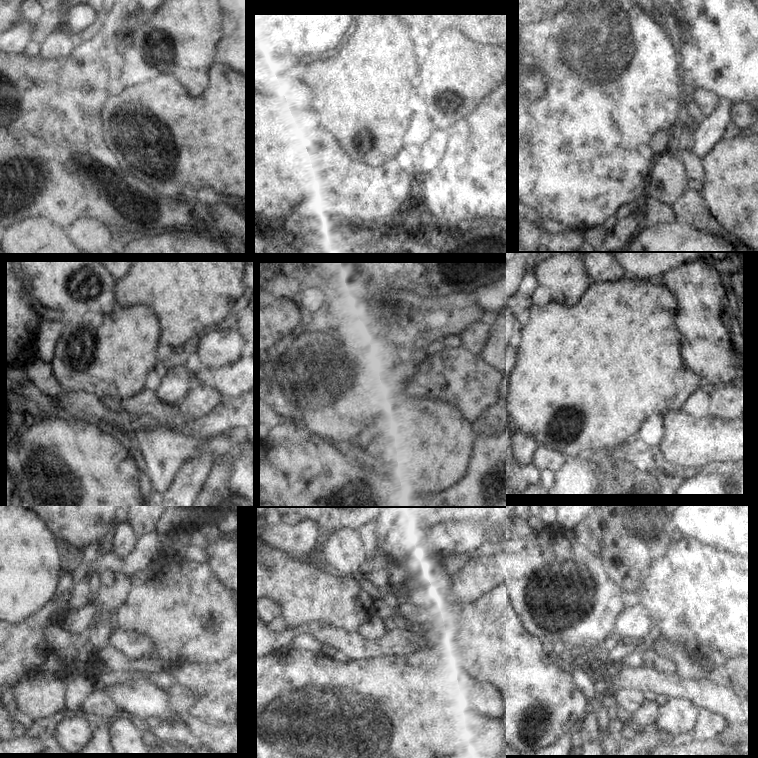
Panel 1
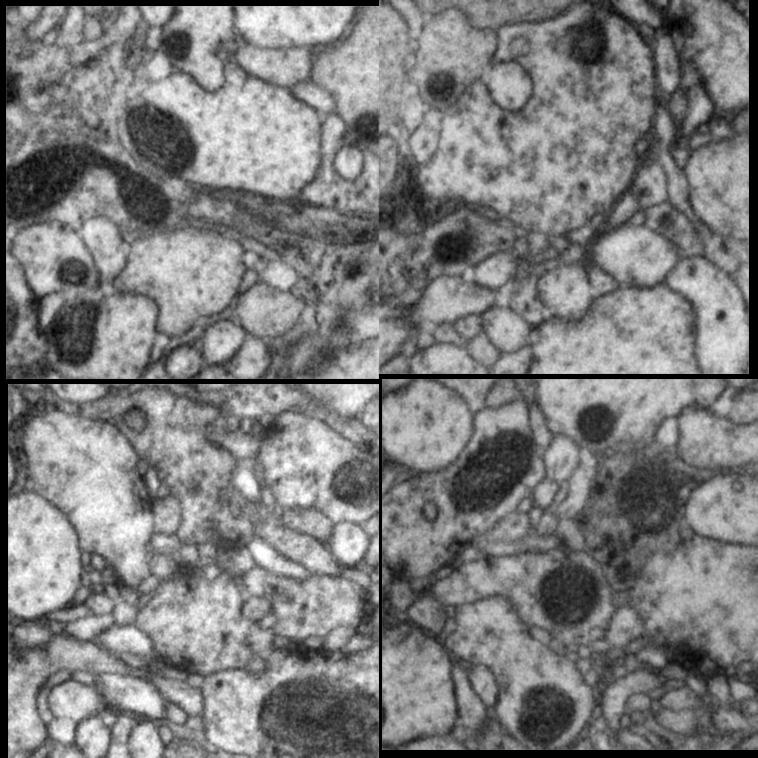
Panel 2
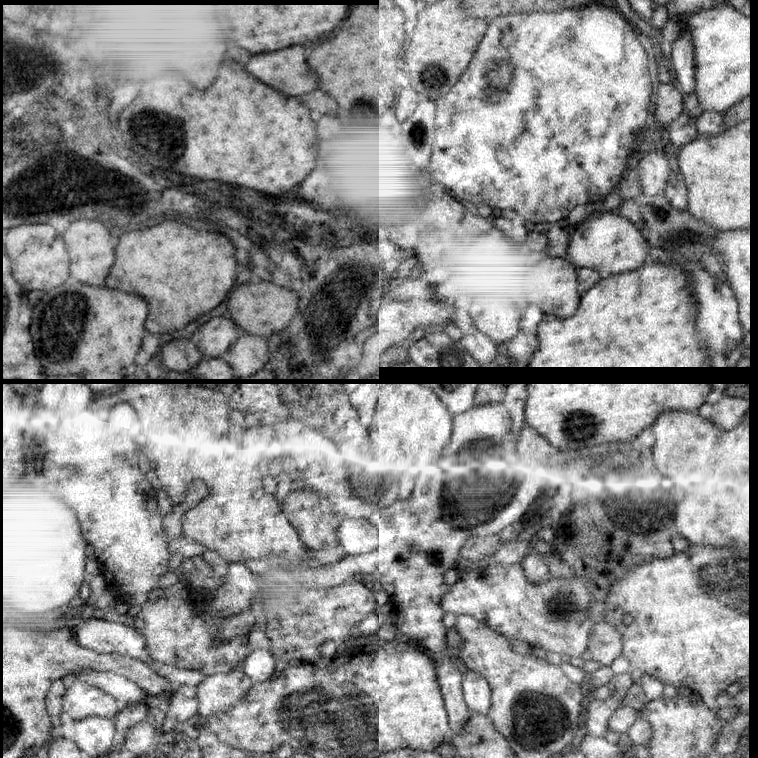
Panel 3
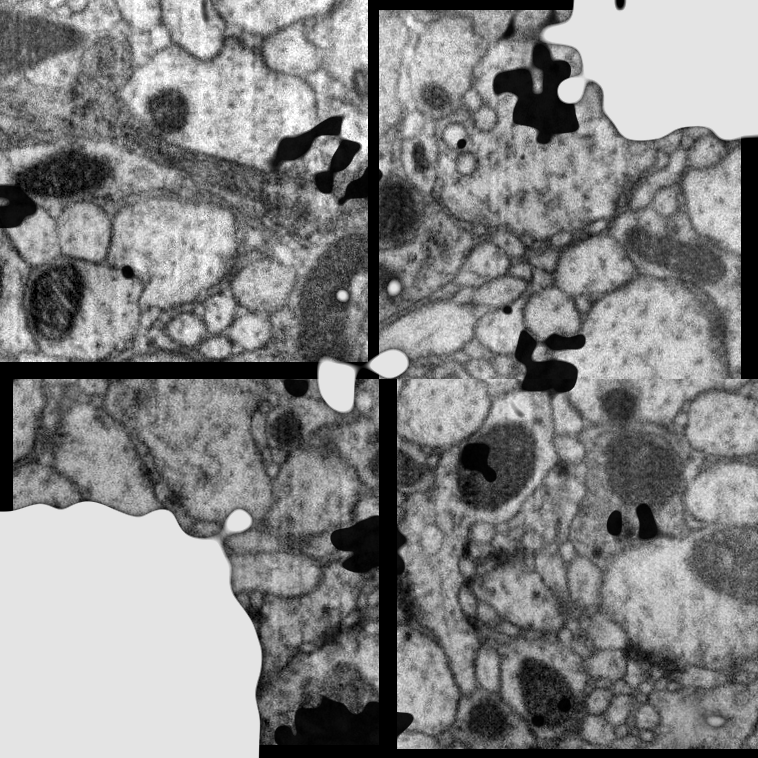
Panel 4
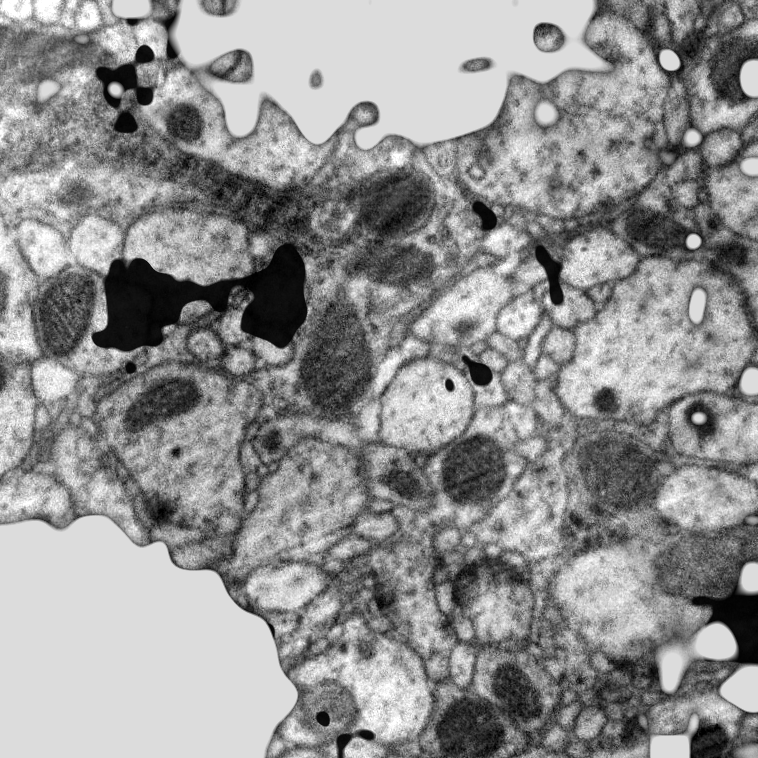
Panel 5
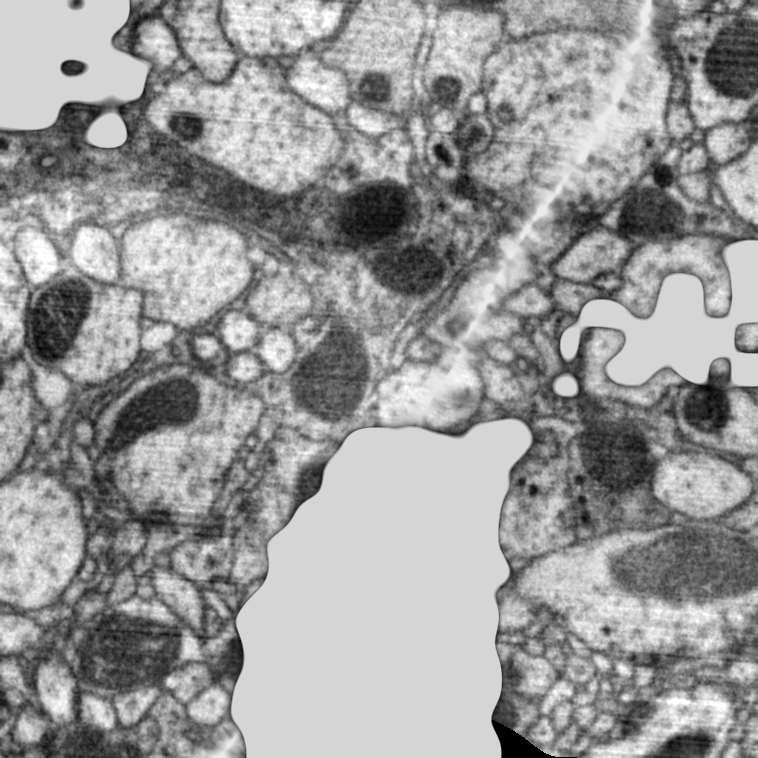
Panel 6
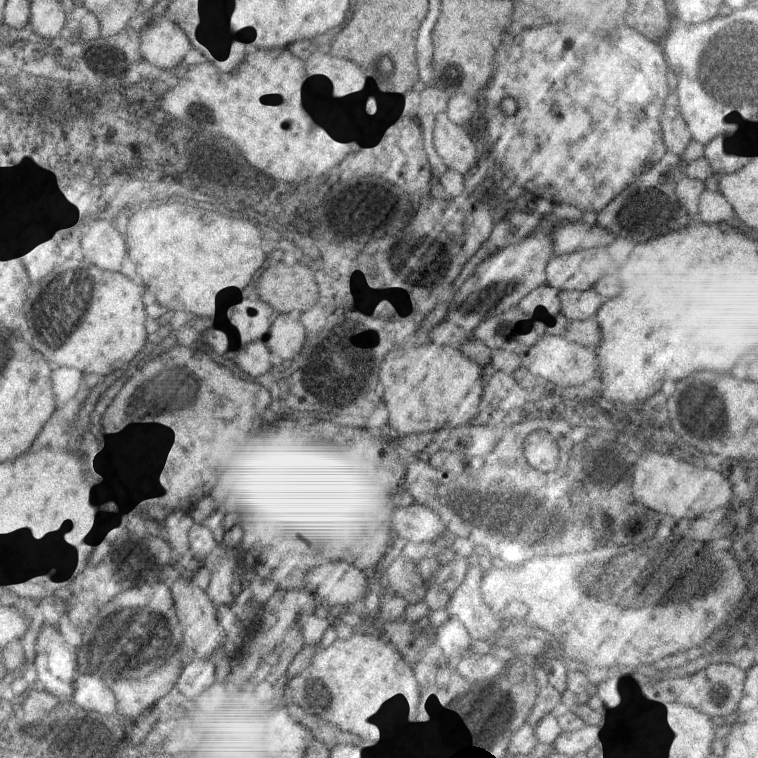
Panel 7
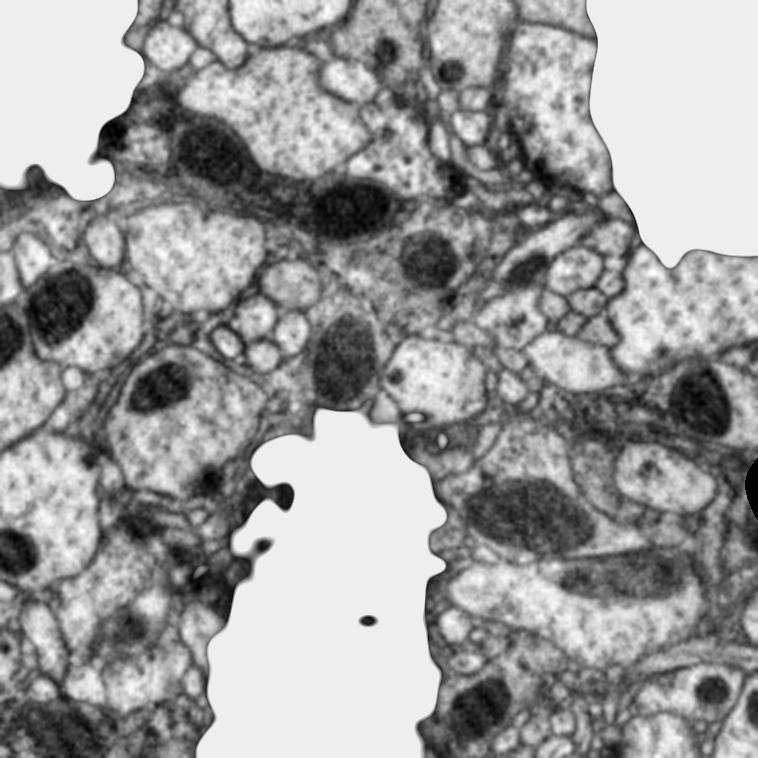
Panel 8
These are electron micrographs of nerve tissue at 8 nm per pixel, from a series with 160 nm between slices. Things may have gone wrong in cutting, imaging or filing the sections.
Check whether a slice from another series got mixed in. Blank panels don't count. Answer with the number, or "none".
none

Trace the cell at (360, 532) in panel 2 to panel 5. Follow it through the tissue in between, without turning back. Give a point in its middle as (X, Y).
(376, 526)

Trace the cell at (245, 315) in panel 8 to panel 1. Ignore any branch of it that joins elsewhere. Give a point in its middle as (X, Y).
(220, 348)

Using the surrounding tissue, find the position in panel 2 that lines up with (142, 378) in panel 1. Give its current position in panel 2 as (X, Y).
(140, 369)

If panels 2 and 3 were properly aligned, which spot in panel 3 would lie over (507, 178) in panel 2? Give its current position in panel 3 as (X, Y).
(498, 170)

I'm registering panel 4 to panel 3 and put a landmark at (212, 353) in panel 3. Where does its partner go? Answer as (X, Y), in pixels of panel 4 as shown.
(207, 332)

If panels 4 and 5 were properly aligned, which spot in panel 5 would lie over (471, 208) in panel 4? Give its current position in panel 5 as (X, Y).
(488, 198)

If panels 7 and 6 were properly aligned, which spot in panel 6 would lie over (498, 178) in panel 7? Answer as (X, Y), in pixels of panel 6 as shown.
(493, 186)

